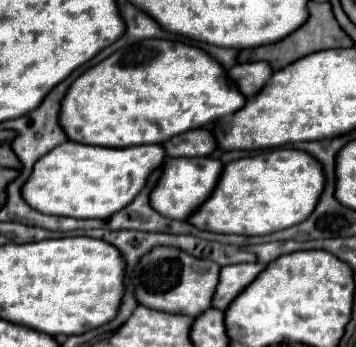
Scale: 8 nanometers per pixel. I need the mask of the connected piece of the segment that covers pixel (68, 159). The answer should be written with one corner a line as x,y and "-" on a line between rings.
67,141
35,163
31,177
21,187
21,197
29,207
39,209
39,213
45,215
105,219
137,197
151,171
155,171
163,159
165,151
161,145
109,149

